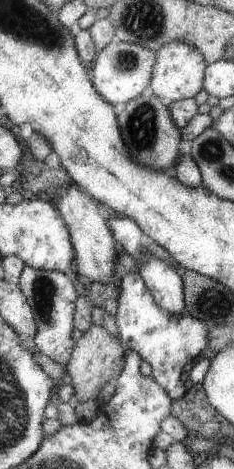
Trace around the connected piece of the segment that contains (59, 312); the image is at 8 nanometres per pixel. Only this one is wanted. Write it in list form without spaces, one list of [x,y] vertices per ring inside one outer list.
[[[26,266],[18,285],[30,306],[34,308],[34,314],[38,321],[38,335],[34,338],[37,350],[46,353],[60,365],[66,367],[72,359],[72,353],[76,346],[74,341],[76,299],[80,297],[73,275],[60,271],[46,271],[31,266]]]

